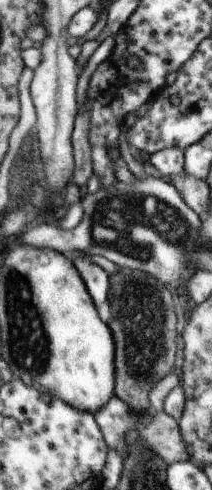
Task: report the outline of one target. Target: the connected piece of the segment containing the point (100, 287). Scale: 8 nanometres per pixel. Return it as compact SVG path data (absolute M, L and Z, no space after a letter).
M87 257L71 258L77 271L81 274L81 279L85 282L87 291L93 299L96 307L108 301L110 292L110 275L98 264Z

